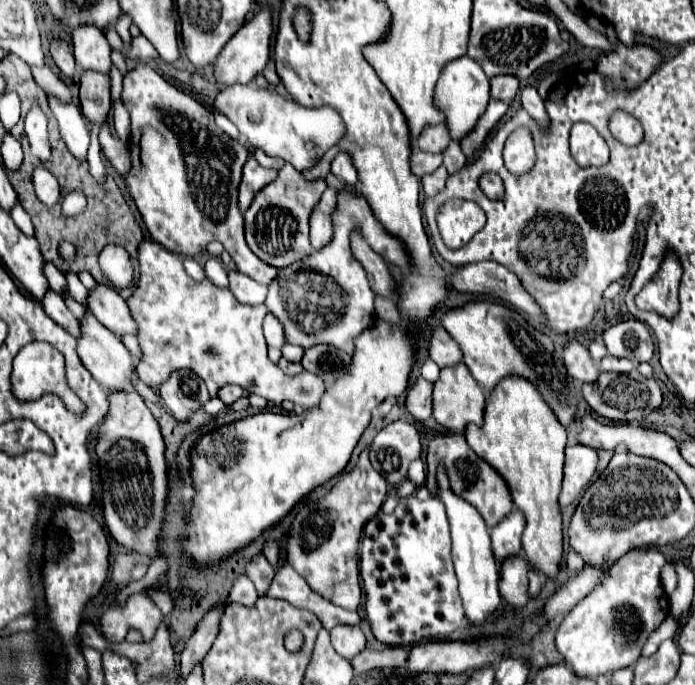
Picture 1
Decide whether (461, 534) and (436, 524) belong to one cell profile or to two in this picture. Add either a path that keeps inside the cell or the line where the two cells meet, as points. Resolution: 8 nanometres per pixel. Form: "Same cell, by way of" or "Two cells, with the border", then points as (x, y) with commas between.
Two cells, with the border (437, 496), (445, 505), (449, 521), (451, 558), (466, 614)

